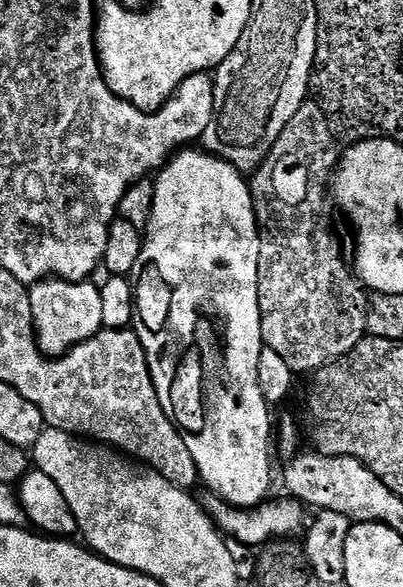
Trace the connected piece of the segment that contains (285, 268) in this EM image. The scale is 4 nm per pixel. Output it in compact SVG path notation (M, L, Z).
M305 101L302 109L294 113L294 117L282 129L271 146L268 147L268 156L260 164L260 168L254 172L250 179L252 189L252 208L256 214L256 224L260 227L260 256L258 257L258 305L260 306L260 316L262 317L262 337L265 347L274 349L286 365L290 365L293 373L308 371L315 373L328 363L333 363L336 359L341 359L354 345L358 345L366 338L367 313L370 300L369 292L363 283L356 278L353 268L344 260L344 251L340 248L340 243L336 240L336 235L332 232L332 207L334 211L334 195L330 188L334 183L334 172L340 162L342 154L341 144L338 142L335 133L330 129L328 118L322 113L322 109L314 101Z

